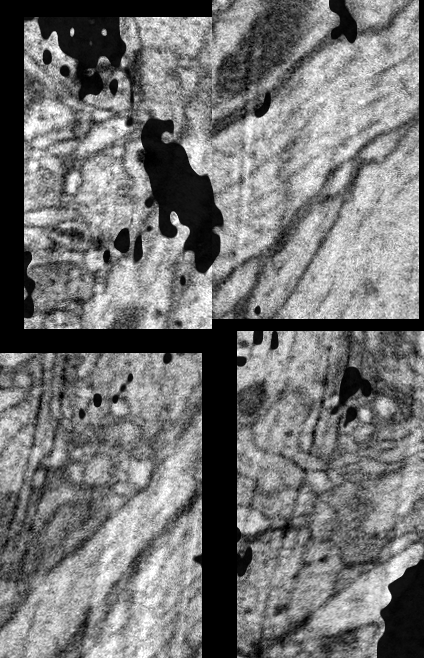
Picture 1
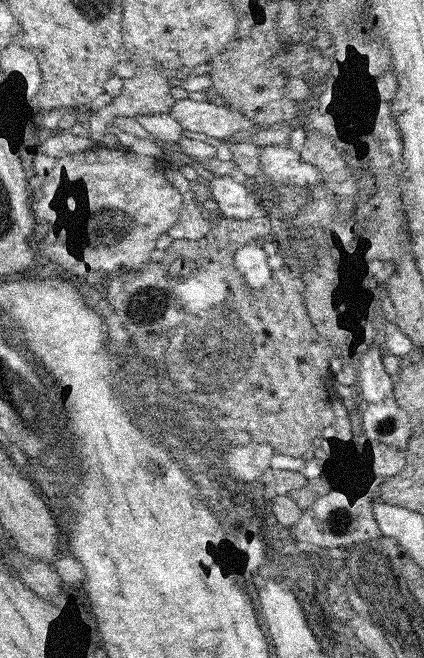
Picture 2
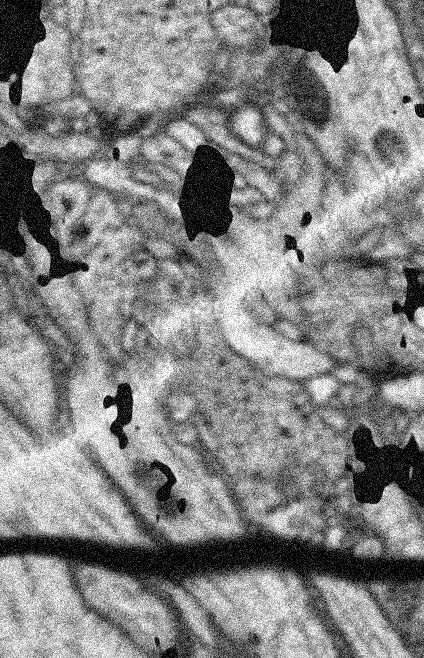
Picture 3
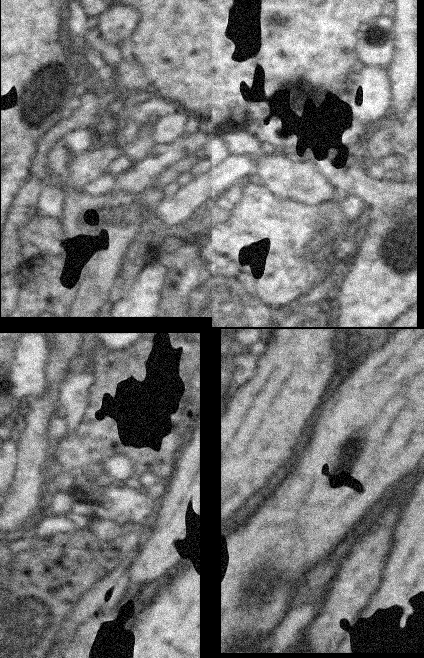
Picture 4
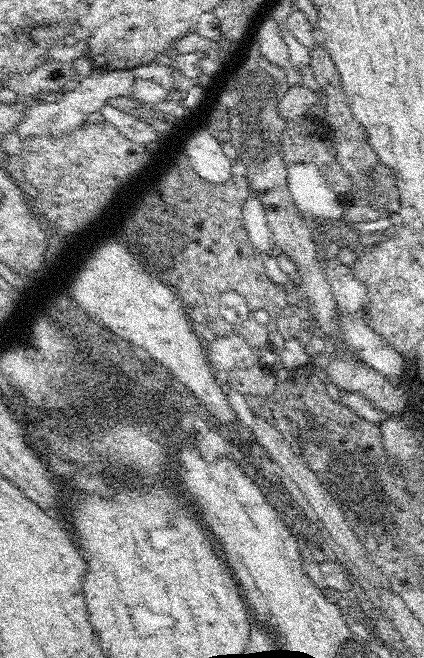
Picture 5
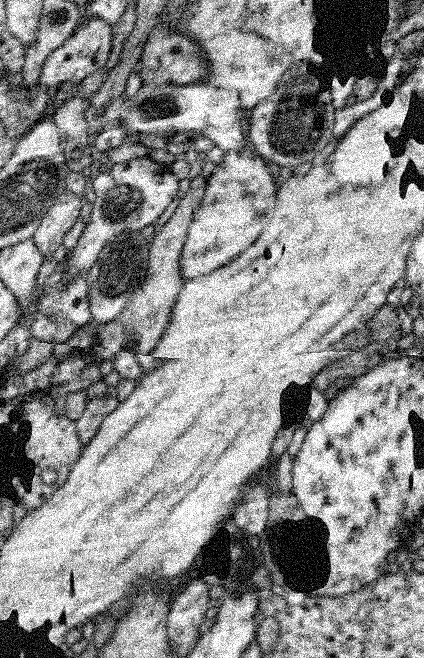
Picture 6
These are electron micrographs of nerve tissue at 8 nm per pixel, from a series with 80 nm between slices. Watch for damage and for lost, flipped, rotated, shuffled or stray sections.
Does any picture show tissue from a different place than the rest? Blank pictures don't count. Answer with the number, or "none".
6

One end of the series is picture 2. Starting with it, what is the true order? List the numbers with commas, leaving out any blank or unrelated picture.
2, 5, 4, 3, 1

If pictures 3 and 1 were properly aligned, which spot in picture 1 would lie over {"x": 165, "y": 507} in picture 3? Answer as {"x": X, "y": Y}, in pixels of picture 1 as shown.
{"x": 251, "y": 72}

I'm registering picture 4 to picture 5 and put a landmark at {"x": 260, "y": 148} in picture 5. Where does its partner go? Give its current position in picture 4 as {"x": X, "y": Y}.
{"x": 89, "y": 290}

